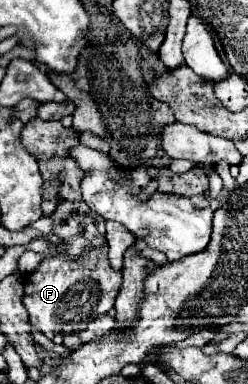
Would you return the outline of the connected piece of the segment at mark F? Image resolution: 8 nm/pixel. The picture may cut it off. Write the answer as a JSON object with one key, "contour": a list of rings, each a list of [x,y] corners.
{"contour":[[[52,257],[42,261],[40,267],[24,279],[24,307],[28,309],[30,323],[50,339],[56,333],[84,331],[90,321],[114,307],[114,299],[122,285],[122,273],[114,271],[108,261],[102,265],[84,259],[84,265],[86,267],[80,267],[62,257]]]}

